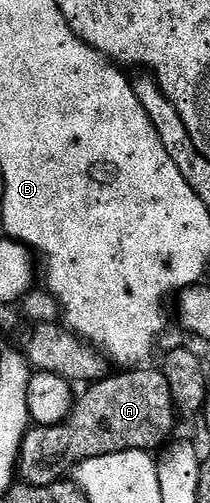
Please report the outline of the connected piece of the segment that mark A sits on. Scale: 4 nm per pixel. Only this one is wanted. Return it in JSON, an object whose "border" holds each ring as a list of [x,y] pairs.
{"border":[[[130,367],[125,371],[114,371],[118,373],[111,372],[102,380],[93,382],[87,388],[90,390],[83,397],[77,398],[70,416],[65,421],[58,425],[31,427],[22,441],[17,476],[27,485],[52,485],[77,469],[80,462],[93,457],[103,457],[113,453],[161,450],[175,436],[173,433],[176,410],[172,391],[168,391],[168,379],[164,379],[161,368],[146,368],[150,367]]]}

